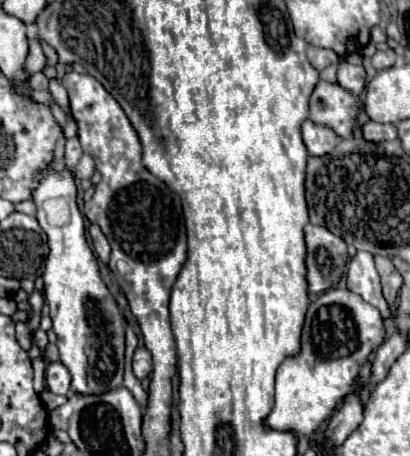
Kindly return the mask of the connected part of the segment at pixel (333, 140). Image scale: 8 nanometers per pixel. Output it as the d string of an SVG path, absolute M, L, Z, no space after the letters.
M305 120L301 124L301 132L303 132L303 142L305 142L309 154L313 154L313 156L325 156L337 144L337 134L333 134L333 130L329 130L329 126L317 126L315 122Z

